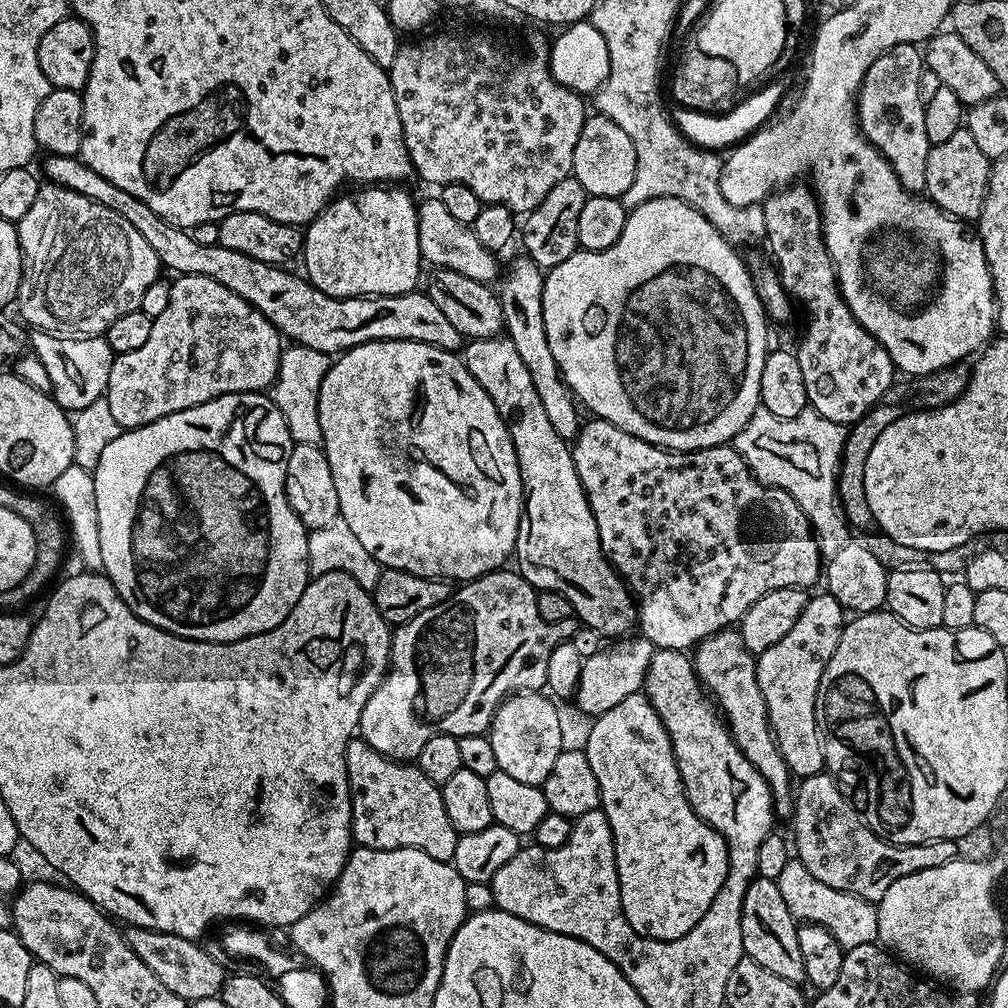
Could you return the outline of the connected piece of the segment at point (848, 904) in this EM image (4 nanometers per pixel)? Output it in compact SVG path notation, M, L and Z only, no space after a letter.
M790 858L776 878L778 890L782 890L782 899L797 922L821 924L845 950L854 946L875 944L878 940L878 914L876 904L871 900L863 900L849 892L834 890L834 886L826 886L818 882L818 878L810 878L806 866L795 858Z

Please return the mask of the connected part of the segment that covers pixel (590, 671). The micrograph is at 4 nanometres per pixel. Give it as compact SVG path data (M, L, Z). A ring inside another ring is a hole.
M636 634L631 638L620 638L603 650L585 659L580 676L576 680L574 701L588 718L595 718L606 714L613 706L618 706L622 698L637 695L644 685L644 675L648 672L653 646L643 636Z

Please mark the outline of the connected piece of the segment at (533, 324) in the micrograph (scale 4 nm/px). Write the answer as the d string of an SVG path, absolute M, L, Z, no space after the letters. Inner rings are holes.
M520 254L520 257L509 266L508 273L501 278L500 288L498 287L504 315L504 332L508 340L514 342L522 363L534 381L534 390L538 390L538 399L550 418L550 426L554 426L554 430L562 439L572 442L580 430L582 417L576 413L577 401L568 391L568 385L564 383L558 362L554 362L550 342L546 342L546 322L542 322L544 278L545 273L526 254Z

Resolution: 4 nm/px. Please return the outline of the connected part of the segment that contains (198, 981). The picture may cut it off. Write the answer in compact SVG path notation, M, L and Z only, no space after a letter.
M131 926L125 927L123 933L130 950L134 950L134 954L138 954L146 966L150 966L151 972L157 976L158 982L162 982L162 986L166 986L166 990L178 994L178 998L186 1002L219 997L220 987L226 979L225 965L210 958L210 954L206 954L204 947L197 941L187 940L178 934L166 934L162 930Z

